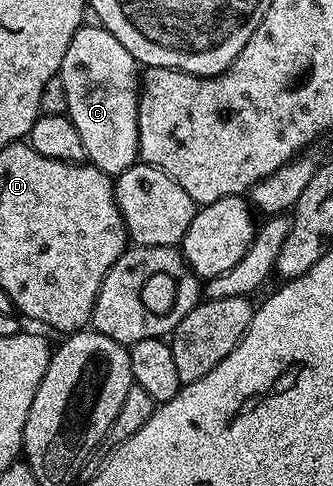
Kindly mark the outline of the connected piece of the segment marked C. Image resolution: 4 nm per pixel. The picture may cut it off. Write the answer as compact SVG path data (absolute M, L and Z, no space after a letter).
M82 24L71 39L63 55L59 80L65 92L65 107L69 122L79 133L86 158L97 169L116 175L138 160L137 152L137 98L139 96L139 62L133 54L100 24Z

